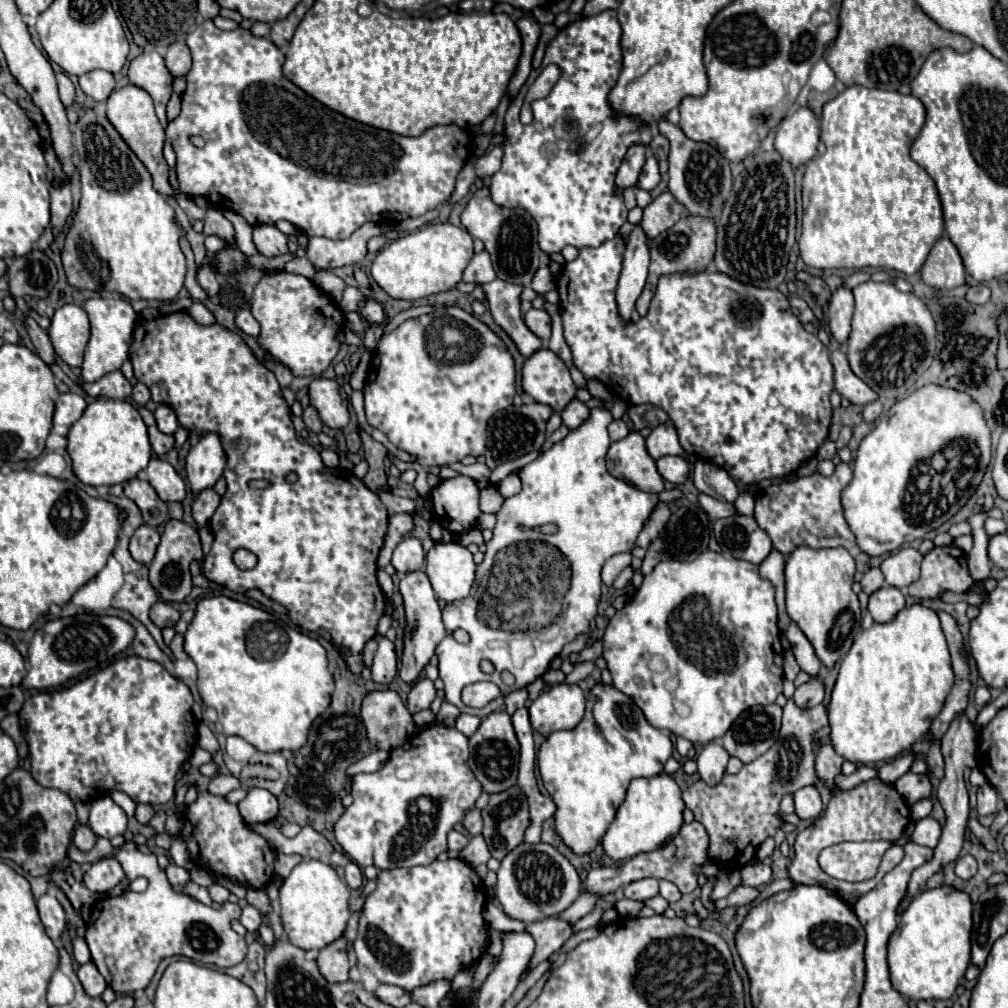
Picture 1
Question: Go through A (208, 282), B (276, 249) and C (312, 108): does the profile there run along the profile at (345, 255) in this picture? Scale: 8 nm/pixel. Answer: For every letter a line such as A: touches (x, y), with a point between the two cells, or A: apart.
A: apart
B: apart
C: touches (349, 235)

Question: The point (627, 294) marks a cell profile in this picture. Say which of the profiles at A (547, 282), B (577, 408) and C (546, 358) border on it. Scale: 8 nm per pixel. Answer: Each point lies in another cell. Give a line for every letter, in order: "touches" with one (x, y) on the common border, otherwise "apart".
A: apart
B: apart
C: apart

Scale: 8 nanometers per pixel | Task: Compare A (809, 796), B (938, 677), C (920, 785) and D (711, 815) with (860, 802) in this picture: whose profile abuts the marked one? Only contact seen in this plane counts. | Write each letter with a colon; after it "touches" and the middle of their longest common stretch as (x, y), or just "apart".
A: touches (821, 811)
B: touches (834, 747)
C: touches (900, 794)
D: touches (813, 766)

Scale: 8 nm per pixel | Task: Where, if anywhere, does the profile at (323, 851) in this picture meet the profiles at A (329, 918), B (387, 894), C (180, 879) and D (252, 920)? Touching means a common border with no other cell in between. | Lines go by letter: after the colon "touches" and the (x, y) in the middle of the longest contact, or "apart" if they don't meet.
A: touches (313, 859)
B: apart
C: apart
D: apart

